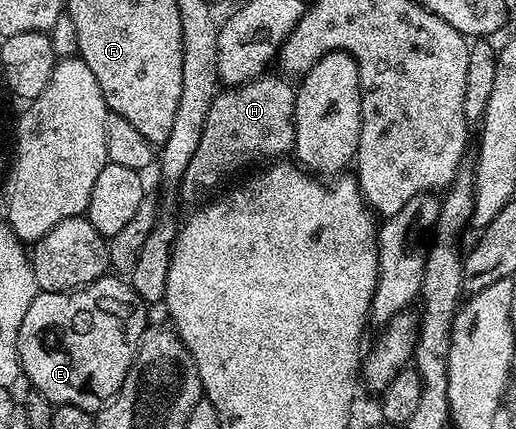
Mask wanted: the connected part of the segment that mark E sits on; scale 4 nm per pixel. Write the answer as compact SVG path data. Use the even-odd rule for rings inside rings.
M115 274L102 276L100 280L71 292L36 291L33 302L29 302L29 310L25 310L25 318L21 318L21 330L17 334L22 375L25 380L27 376L32 384L30 387L49 398L52 405L81 406L81 410L98 413L119 393L129 374L139 339L149 327L147 312L148 305L136 294L133 286Z

